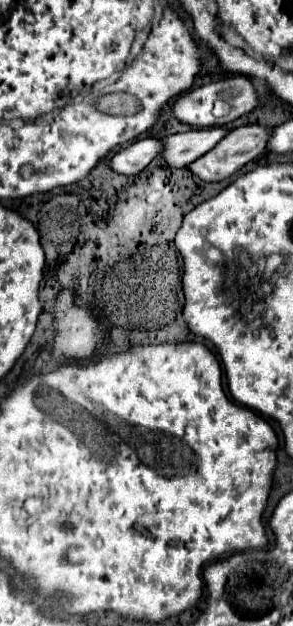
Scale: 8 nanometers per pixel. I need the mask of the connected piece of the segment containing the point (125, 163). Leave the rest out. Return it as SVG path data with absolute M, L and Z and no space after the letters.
M155 137L139 139L139 141L131 143L127 149L121 149L113 157L111 169L121 175L135 175L135 173L143 171L153 159L161 157L161 153L163 153L161 139L155 139Z

